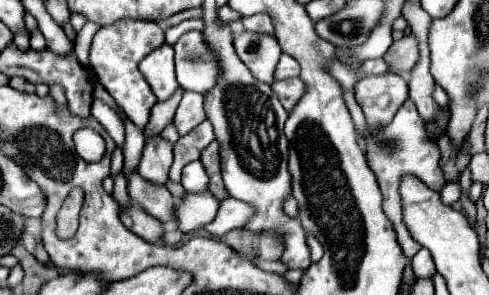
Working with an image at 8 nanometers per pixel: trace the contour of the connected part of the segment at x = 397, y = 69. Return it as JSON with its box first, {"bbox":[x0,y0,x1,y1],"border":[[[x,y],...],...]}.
{"bbox":[385,35,419,77],"border":[[[405,35],[403,39],[393,41],[389,51],[385,53],[389,71],[401,77],[409,77],[417,59],[419,59],[419,49],[417,49],[417,39],[413,35]]]}

